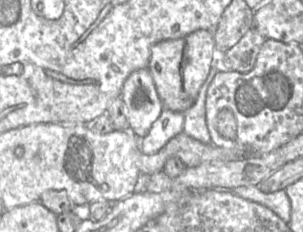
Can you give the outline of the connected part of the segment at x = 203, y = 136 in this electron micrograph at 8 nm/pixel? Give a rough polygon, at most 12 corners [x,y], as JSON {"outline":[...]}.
{"outline":[[219,58],[199,89],[195,102],[184,112],[183,132],[212,144],[206,124],[205,101],[220,67]]}

